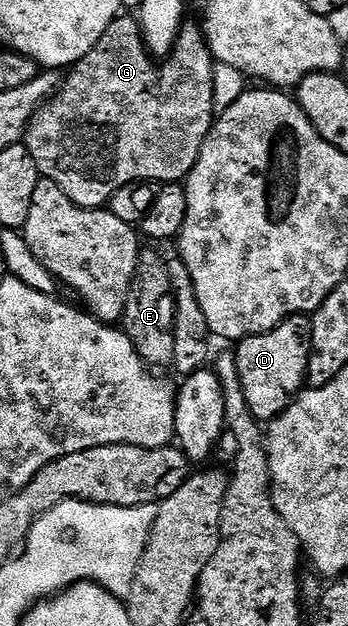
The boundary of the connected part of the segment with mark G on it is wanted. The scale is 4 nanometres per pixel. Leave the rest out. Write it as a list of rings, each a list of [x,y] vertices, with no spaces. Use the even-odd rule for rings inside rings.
[[[116,18],[110,29],[102,33],[98,45],[72,64],[60,90],[34,113],[22,140],[41,176],[54,181],[79,207],[107,208],[118,189],[143,179],[160,185],[187,180],[212,127],[198,104],[187,107],[180,103],[188,95],[188,74],[192,67],[208,69],[214,63],[203,30],[191,21],[185,22],[171,55],[159,63],[144,46],[139,22],[124,18]]]

